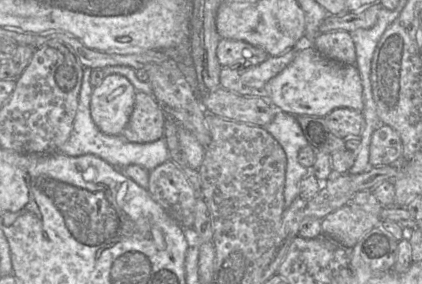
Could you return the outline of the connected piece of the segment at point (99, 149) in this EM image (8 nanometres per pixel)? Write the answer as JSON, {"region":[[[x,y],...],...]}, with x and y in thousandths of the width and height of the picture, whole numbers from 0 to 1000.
{"region":[[[197,236],[194,299],[187,327],[185,380],[173,430],[173,451],[159,496],[142,521],[142,539],[159,549],[192,549],[220,542],[265,585],[329,581],[351,602],[363,599],[379,577],[403,560],[393,486],[384,482],[372,496],[353,504],[320,504],[303,496],[287,475],[254,475],[225,440],[213,394],[213,359],[220,306],[213,296],[213,268],[220,243]]]}

